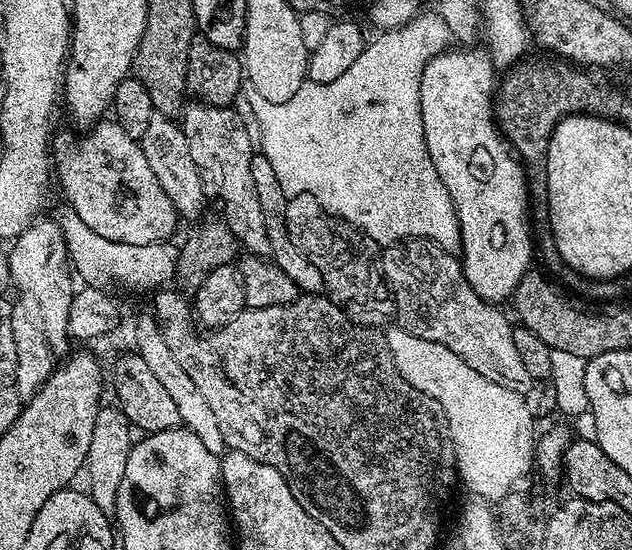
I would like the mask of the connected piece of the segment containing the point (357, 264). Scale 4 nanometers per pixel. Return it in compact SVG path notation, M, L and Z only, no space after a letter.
M310 193L286 200L285 226L291 243L295 243L295 247L319 267L329 300L334 301L352 321L359 325L385 327L394 320L393 295L385 280L385 272L381 270L382 250L376 241L340 217L332 217Z

